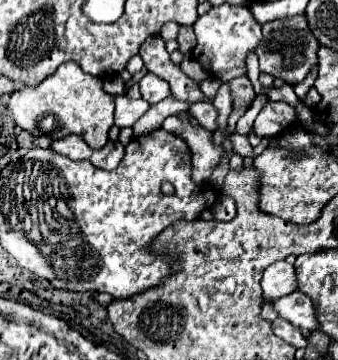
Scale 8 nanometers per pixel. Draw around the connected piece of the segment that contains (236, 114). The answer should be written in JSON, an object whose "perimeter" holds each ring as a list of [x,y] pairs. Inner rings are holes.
{"perimeter":[[[240,76],[240,78],[234,78],[228,82],[230,86],[230,94],[232,94],[232,102],[234,102],[234,112],[230,114],[230,122],[228,122],[228,128],[230,132],[234,132],[234,126],[236,122],[240,120],[242,114],[246,114],[248,106],[252,104],[256,92],[254,92],[254,86],[252,82],[246,78],[246,76]]]}

